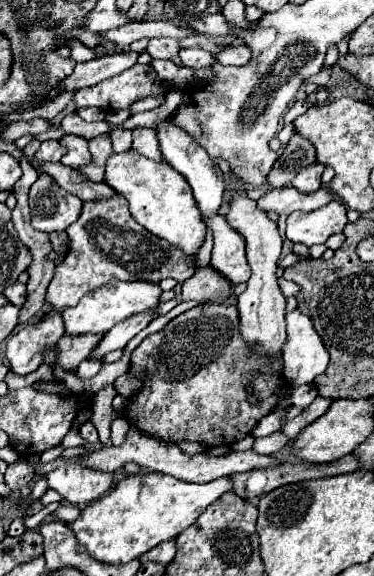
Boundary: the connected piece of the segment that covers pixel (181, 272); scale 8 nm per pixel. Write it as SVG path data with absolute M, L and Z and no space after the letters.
M119 193L111 199L83 201L81 217L67 229L67 235L69 253L65 261L55 267L55 275L45 297L45 301L55 309L77 305L83 295L109 283L111 279L159 283L161 279L171 277L183 283L195 273L195 259L187 257L187 253L179 247L147 233L147 229L131 217L127 199Z

